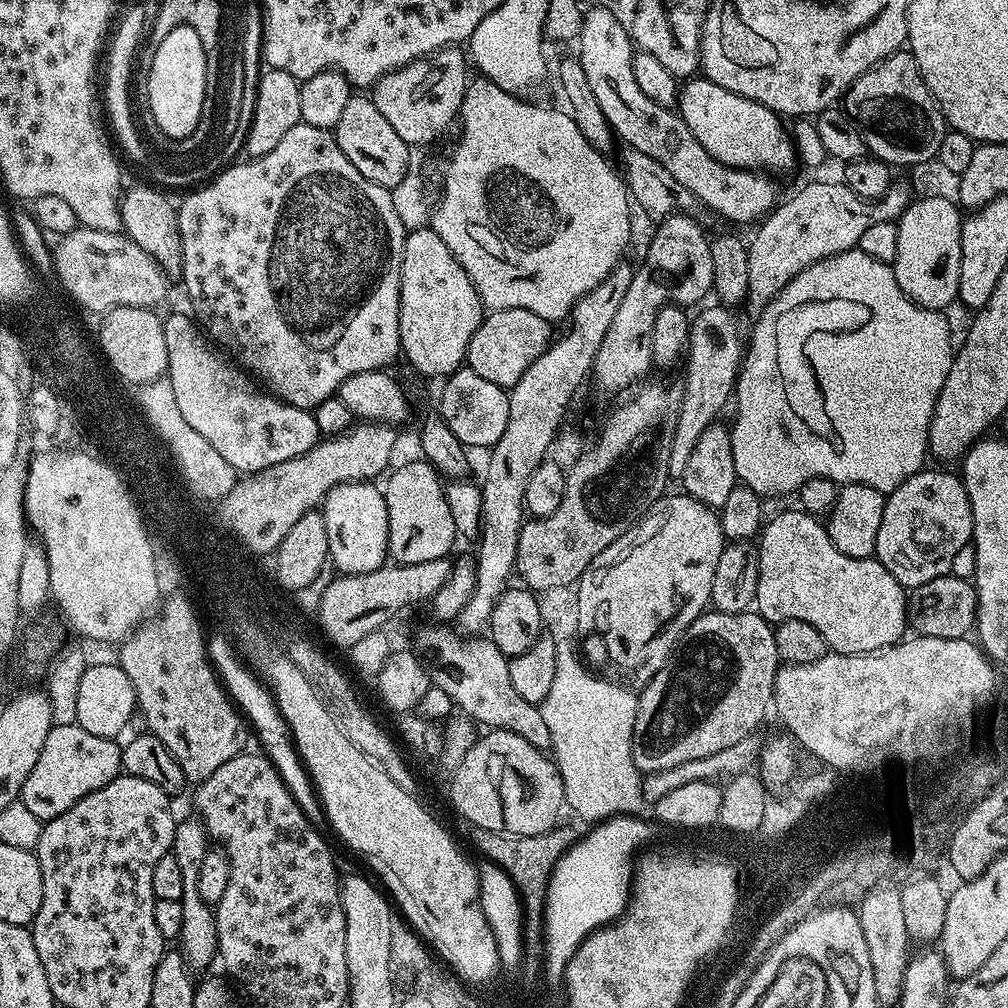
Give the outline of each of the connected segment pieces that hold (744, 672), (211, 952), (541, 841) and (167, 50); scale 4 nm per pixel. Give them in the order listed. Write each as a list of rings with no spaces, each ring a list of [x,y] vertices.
[[[705,610],[693,620],[696,621],[689,623],[679,637],[672,657],[647,677],[648,685],[638,692],[632,758],[641,774],[670,770],[747,740],[763,720],[764,711],[769,711],[772,682],[781,663],[769,621],[755,610],[738,614]]]
[[[193,818],[193,820],[181,819],[177,823],[171,853],[182,869],[183,880],[182,926],[178,937],[178,951],[185,964],[193,971],[208,967],[218,954],[215,913],[209,905],[202,902],[197,884],[202,862],[210,850],[208,844],[210,845],[210,840],[203,821]]]
[[[563,824],[533,836],[481,828],[472,828],[470,832],[477,850],[481,852],[479,855],[491,863],[496,863],[509,876],[519,892],[523,911],[526,913],[526,936],[529,941],[539,941],[544,934],[544,904],[547,902],[548,877],[559,858],[582,835],[581,829],[576,829],[572,824]]]
[[[180,25],[167,34],[154,54],[146,81],[146,108],[152,112],[153,122],[167,139],[184,139],[193,134],[202,114],[203,98],[207,84],[207,56],[198,34],[188,25]]]

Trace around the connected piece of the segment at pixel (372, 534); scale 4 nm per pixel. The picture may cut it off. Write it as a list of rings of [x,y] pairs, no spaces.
[[[351,480],[347,484],[338,484],[325,493],[322,499],[322,519],[325,540],[328,543],[328,560],[345,576],[366,574],[385,567],[388,555],[388,515],[383,491],[375,483]]]

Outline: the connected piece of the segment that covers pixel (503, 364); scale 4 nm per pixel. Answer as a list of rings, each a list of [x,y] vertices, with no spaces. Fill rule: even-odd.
[[[498,308],[489,311],[468,343],[467,367],[472,368],[474,374],[486,378],[486,382],[494,382],[499,388],[509,390],[553,342],[552,328],[549,321],[530,310]]]

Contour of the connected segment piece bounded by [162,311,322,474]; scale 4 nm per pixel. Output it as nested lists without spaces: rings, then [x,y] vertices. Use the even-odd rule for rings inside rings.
[[[184,312],[163,317],[162,334],[168,351],[166,378],[172,384],[182,418],[222,454],[225,462],[237,473],[247,474],[306,454],[320,443],[318,422],[309,409],[285,404],[257,387],[253,377],[221,355],[199,323]]]

